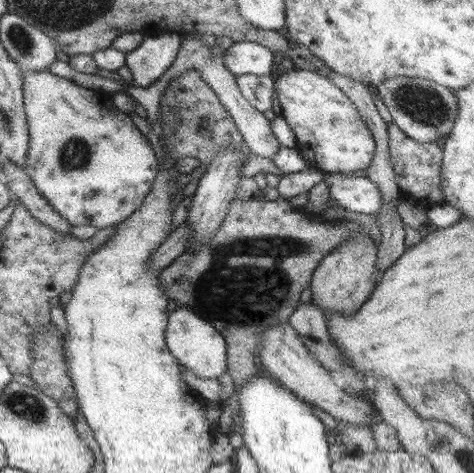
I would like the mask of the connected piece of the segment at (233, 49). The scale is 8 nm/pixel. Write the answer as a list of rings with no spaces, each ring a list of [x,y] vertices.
[[[246,41],[236,42],[223,52],[222,60],[232,74],[243,76],[270,75],[274,64],[274,54],[260,44]]]

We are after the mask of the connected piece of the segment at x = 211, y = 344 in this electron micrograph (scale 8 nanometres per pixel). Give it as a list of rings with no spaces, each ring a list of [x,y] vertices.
[[[176,306],[169,313],[165,339],[168,350],[180,361],[180,364],[200,378],[218,379],[227,370],[225,338],[192,308]]]

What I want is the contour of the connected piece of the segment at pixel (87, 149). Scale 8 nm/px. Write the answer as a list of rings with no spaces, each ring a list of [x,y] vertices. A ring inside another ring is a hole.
[[[29,71],[24,78],[24,108],[31,136],[31,147],[28,148],[24,169],[34,183],[34,186],[38,189],[38,192],[48,201],[53,210],[62,218],[65,218],[71,226],[90,225],[102,230],[125,221],[143,205],[148,193],[152,190],[157,172],[159,171],[156,152],[153,150],[153,146],[148,138],[132,123],[129,115],[115,106],[111,97],[111,94],[103,90],[78,86],[72,80],[65,80],[64,78],[54,76],[50,71]]]

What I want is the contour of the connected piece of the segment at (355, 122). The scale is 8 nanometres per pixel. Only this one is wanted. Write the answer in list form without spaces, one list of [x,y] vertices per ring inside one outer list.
[[[293,69],[275,82],[282,117],[296,136],[298,153],[323,173],[353,174],[368,168],[376,152],[372,132],[362,122],[354,103],[330,80],[315,72]]]

